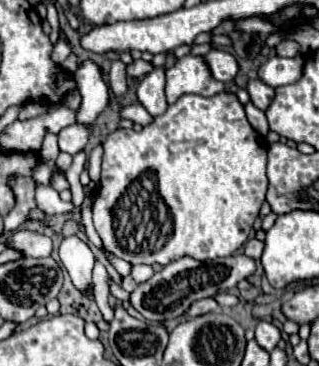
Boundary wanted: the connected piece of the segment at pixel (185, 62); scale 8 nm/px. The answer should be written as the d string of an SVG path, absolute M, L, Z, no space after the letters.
M186 55L176 61L172 69L166 71L166 99L168 105L172 105L176 99L180 99L186 93L196 93L202 97L212 97L226 89L224 83L214 81L210 75L208 65L202 61L202 57Z

